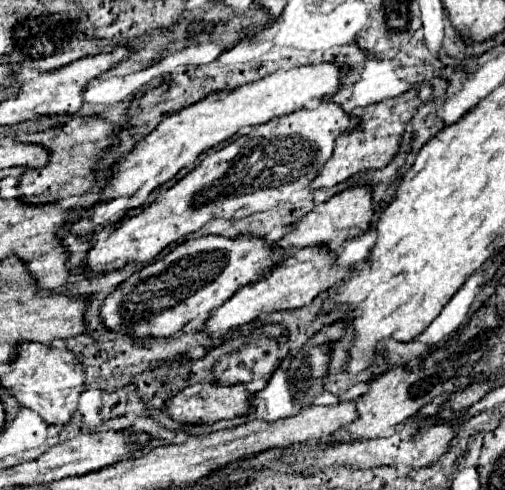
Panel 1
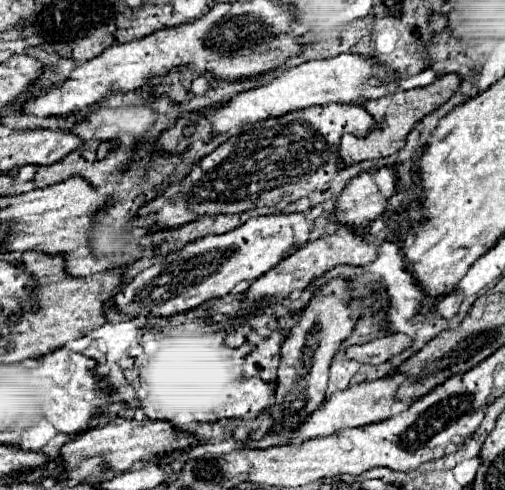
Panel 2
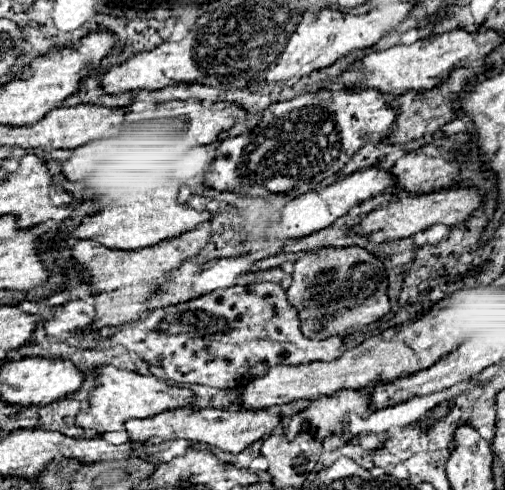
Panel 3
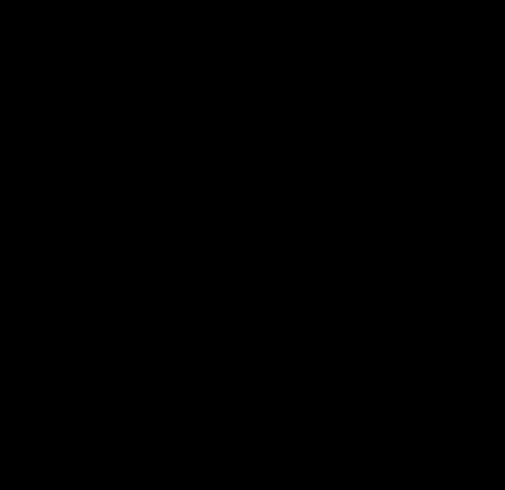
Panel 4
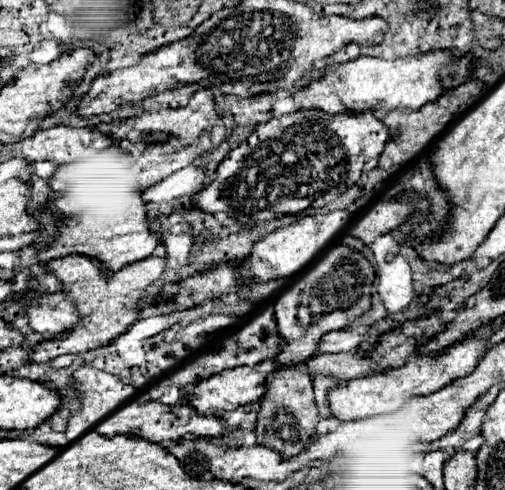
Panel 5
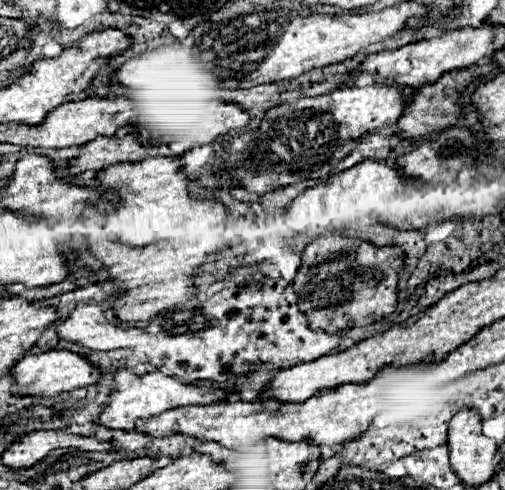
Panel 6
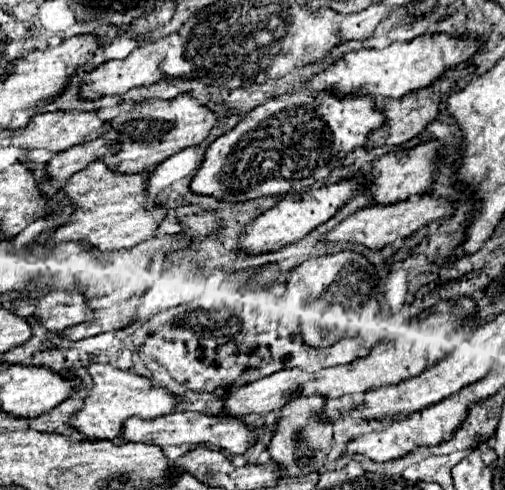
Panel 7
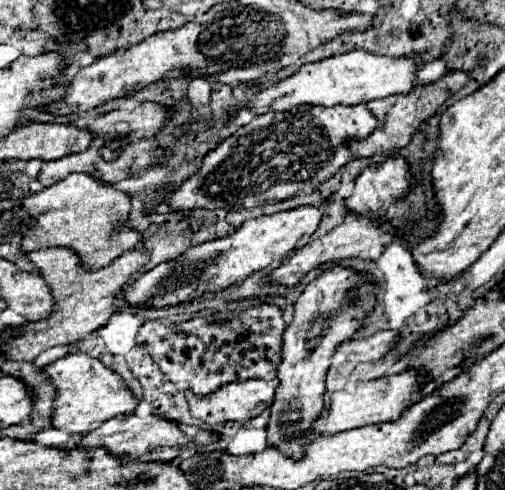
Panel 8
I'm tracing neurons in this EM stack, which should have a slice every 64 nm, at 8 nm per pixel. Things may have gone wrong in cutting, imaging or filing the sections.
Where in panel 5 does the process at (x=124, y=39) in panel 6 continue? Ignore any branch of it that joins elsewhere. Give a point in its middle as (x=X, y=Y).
(x=31, y=96)

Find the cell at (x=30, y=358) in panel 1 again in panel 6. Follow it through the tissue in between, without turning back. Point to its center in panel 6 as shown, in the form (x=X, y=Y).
(x=135, y=399)

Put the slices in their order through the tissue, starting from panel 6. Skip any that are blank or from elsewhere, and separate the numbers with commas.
6, 3, 7, 5, 8, 2, 1

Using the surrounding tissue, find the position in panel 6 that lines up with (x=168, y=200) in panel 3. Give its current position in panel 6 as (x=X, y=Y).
(x=163, y=201)

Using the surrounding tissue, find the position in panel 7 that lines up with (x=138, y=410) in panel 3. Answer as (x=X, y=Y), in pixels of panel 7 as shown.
(x=144, y=411)

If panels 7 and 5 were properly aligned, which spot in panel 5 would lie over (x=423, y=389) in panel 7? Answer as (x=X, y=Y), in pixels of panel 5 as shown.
(x=411, y=381)

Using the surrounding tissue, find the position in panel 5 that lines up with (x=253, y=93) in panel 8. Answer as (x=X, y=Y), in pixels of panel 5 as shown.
(x=260, y=101)

